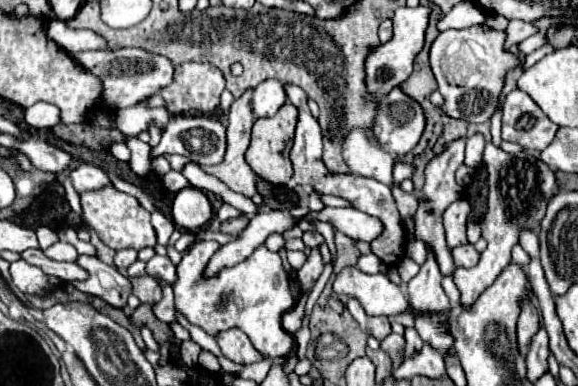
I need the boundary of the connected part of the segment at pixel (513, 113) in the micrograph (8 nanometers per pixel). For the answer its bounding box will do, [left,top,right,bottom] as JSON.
[502,89,558,151]

